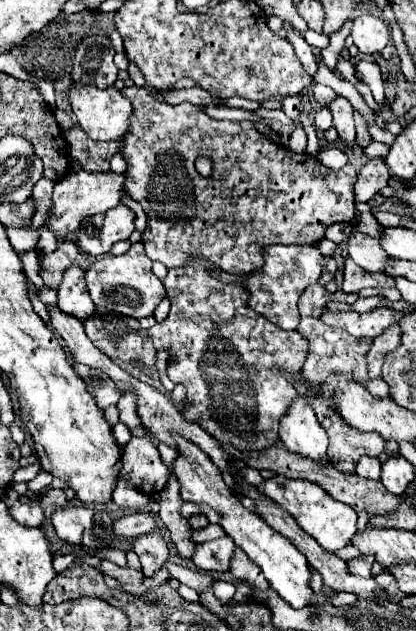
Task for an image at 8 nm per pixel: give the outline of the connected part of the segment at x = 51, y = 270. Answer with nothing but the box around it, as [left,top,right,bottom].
[40,239,90,289]

